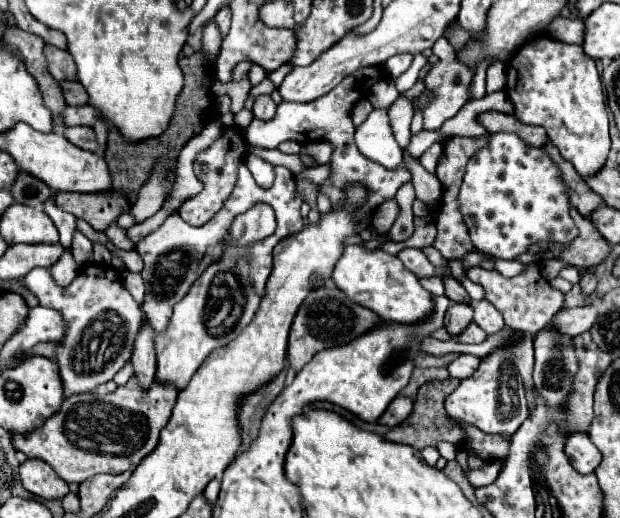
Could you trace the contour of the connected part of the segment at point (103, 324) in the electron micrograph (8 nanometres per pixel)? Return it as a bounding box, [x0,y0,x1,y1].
[19,264,141,394]

